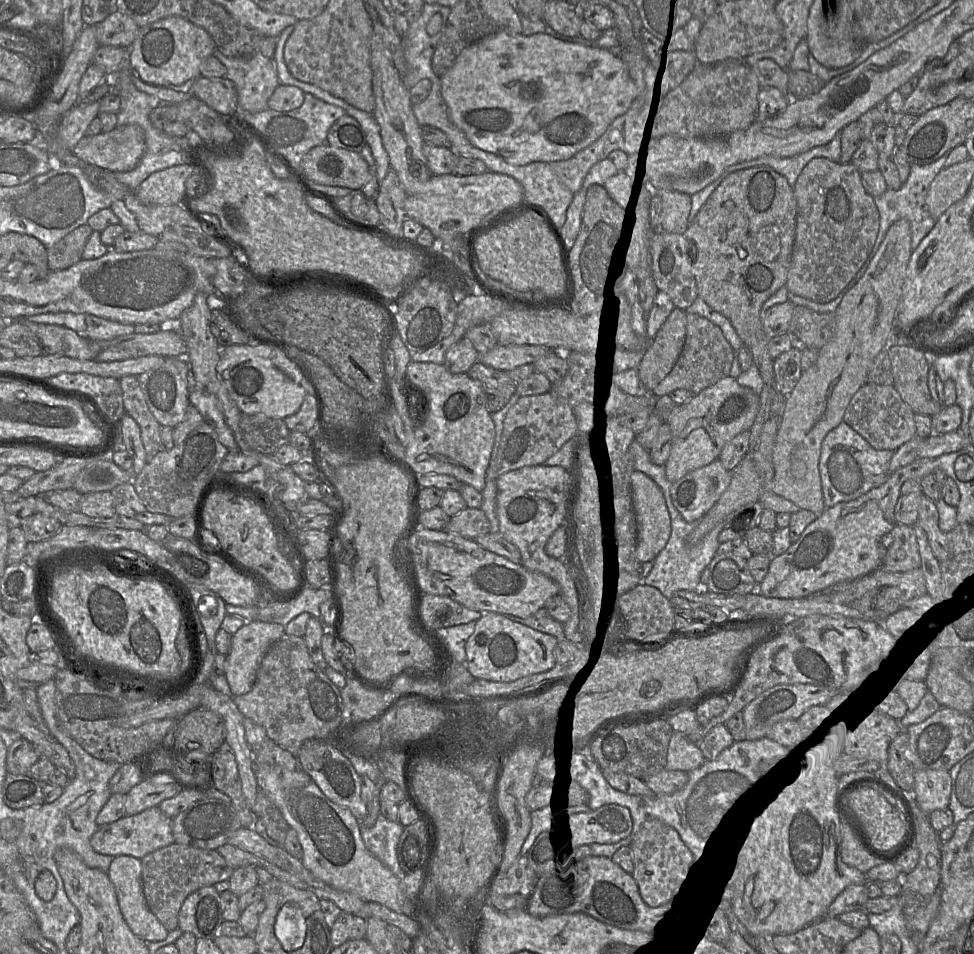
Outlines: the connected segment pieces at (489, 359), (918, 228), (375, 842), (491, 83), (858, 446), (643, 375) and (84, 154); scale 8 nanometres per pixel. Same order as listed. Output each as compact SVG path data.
M497 345L480 356L479 361L496 370L508 372L524 364L534 362L553 350L540 345Z
M941 157L927 165L911 165L909 177L904 183L902 183L900 189L887 189L882 195L874 197L880 215L880 227L875 243L875 250L877 250L881 242L883 242L890 226L900 219L905 219L910 224L911 251L918 247L922 239L930 232L935 224L935 220L927 209L925 200L931 182L944 167L945 157Z
M382 814L371 828L362 827L360 823L360 833L367 850L400 880L406 876L397 857L397 845L403 830L400 821L390 821Z
M498 32L487 35L464 48L457 56L453 65L440 78L442 97L448 106L451 120L463 130L476 147L494 153L512 165L526 165L531 162L546 163L571 158L594 142L614 118L628 110L632 101L640 94L639 88L629 77L624 63L611 51L562 41L545 33L524 36L522 34Z
M841 422L831 430L822 442L819 459L819 473L826 508L856 499L886 482L891 475L889 464L893 454L892 450L874 449L845 422Z
M674 308L649 343L640 362L638 376L643 387L652 392L672 371L684 348L687 313Z
M137 124L117 126L109 132L85 135L73 153L83 164L95 165L113 172L133 170L146 149L145 132Z

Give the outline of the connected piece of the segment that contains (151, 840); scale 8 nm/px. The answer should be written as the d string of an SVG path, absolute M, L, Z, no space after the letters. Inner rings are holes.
M158 806L98 826L98 829L90 838L92 848L100 854L112 857L129 855L138 859L142 859L145 855L172 843L174 843L172 819L164 815Z

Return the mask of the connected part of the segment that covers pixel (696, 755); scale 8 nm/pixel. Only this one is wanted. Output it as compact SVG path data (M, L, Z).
M674 732L668 747L666 770L691 771L706 761L700 746L682 732Z

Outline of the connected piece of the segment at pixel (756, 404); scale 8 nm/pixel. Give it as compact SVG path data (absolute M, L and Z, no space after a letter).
M725 377L697 394L689 403L675 406L667 421L672 432L672 448L665 464L668 480L674 483L687 473L718 459L723 447L735 436L749 431L760 407L760 396L741 386L735 378Z

